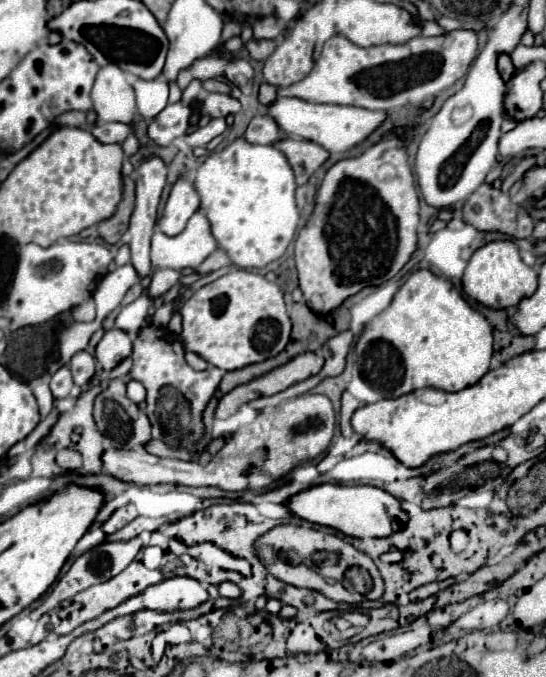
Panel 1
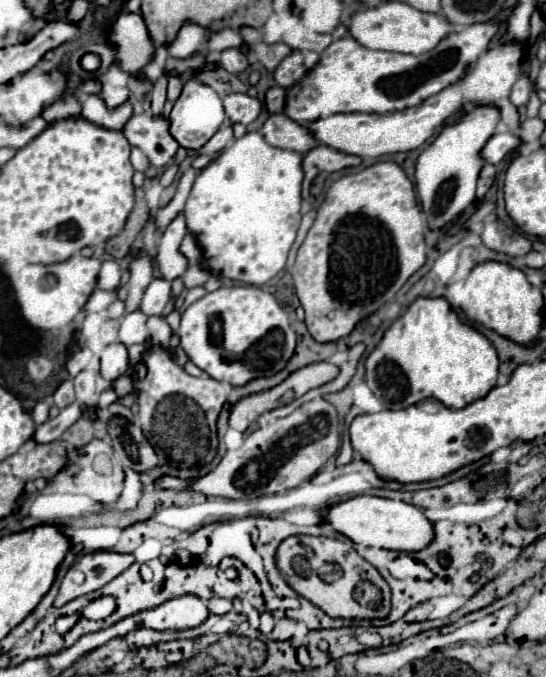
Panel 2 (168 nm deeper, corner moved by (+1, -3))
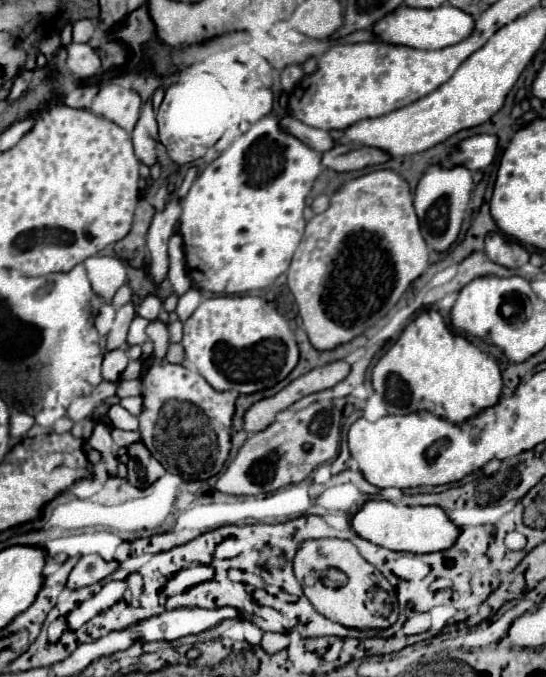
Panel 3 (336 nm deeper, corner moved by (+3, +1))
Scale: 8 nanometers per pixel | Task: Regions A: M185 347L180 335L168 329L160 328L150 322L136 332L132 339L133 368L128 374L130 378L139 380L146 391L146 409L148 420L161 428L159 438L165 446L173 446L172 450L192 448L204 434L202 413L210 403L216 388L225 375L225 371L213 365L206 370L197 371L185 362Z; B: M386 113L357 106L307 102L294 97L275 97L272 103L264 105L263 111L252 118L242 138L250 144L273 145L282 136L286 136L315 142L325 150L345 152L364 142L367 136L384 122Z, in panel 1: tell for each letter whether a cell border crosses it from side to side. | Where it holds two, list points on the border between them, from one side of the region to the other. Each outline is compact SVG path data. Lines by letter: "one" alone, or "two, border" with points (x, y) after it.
A: one
B: two, border (260, 112), (268, 115), (283, 135)

